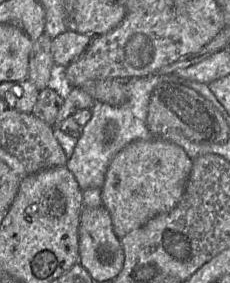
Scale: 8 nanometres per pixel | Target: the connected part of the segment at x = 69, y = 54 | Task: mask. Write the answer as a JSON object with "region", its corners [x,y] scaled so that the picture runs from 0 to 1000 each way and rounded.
{"region":[[[322,102],[261,120],[226,145],[226,194],[243,230],[287,240],[387,163],[404,127]]]}

